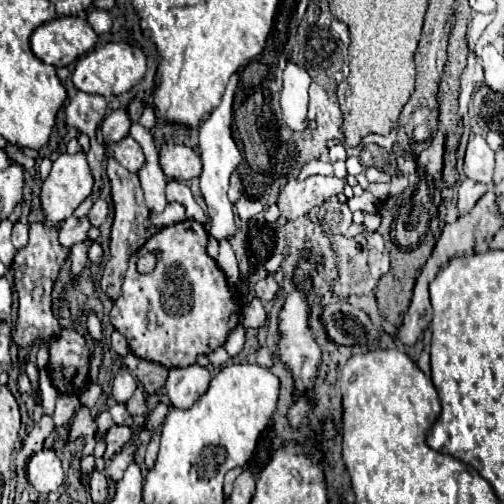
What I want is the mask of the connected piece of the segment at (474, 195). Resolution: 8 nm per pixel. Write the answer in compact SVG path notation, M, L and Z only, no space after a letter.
M466 178L462 184L460 184L460 192L458 192L458 212L464 214L464 212L470 212L474 208L474 204L488 192L488 186L486 184L480 184L480 182L474 182L470 178Z

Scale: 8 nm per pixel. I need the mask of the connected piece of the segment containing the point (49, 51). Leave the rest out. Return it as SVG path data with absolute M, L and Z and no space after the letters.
M78 16L57 17L34 30L30 36L32 52L54 68L70 66L76 58L92 50L98 42L90 22Z

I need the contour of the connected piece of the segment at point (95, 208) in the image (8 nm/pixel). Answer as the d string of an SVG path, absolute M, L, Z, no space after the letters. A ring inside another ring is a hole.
M96 200L88 212L88 220L92 226L100 226L108 214L108 204L104 200Z

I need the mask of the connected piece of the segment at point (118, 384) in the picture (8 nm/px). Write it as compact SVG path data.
M120 368L112 382L112 396L116 398L116 402L128 402L134 390L136 390L136 378L130 374L128 368Z

